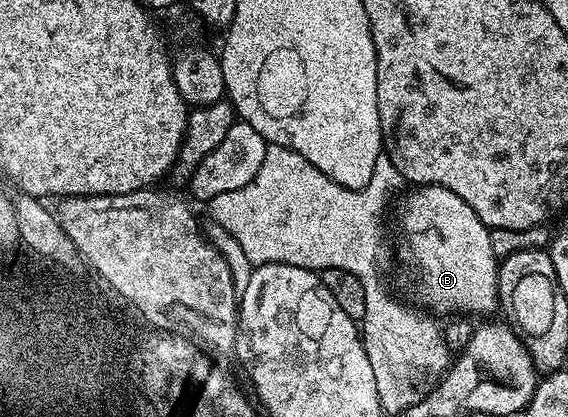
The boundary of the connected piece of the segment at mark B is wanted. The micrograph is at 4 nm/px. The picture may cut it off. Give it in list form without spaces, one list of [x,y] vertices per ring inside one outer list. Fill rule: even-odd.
[[[422,185],[408,191],[397,213],[397,225],[401,228],[401,253],[417,272],[420,304],[430,305],[425,307],[437,315],[476,315],[496,310],[499,258],[491,247],[489,226],[447,187]]]

